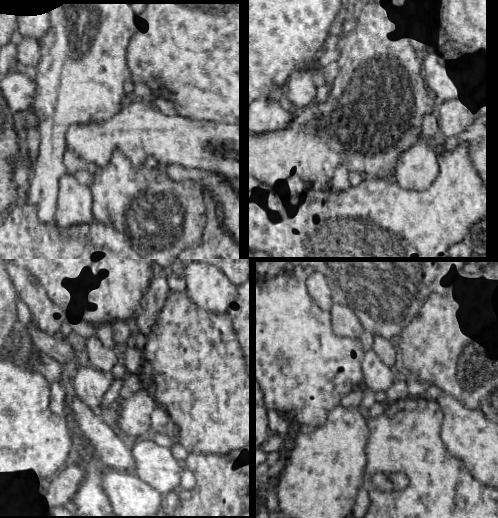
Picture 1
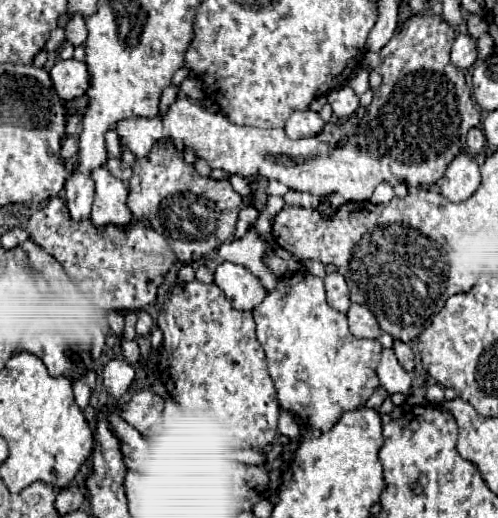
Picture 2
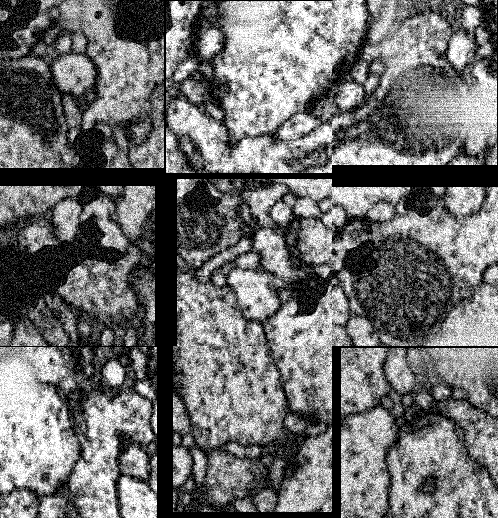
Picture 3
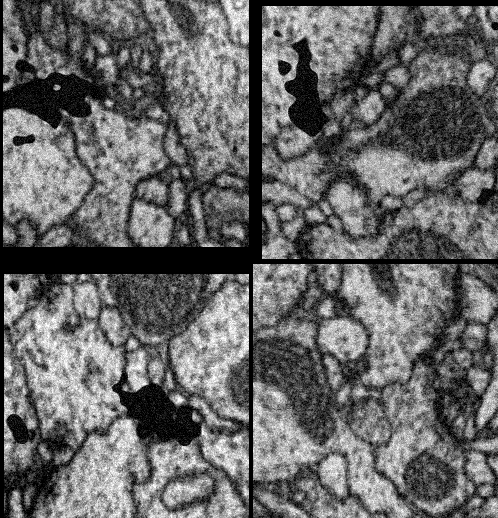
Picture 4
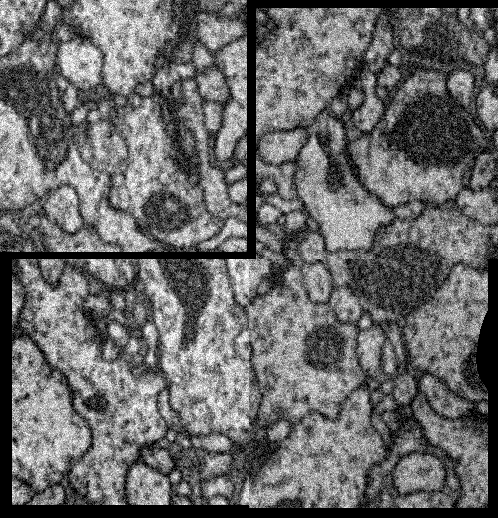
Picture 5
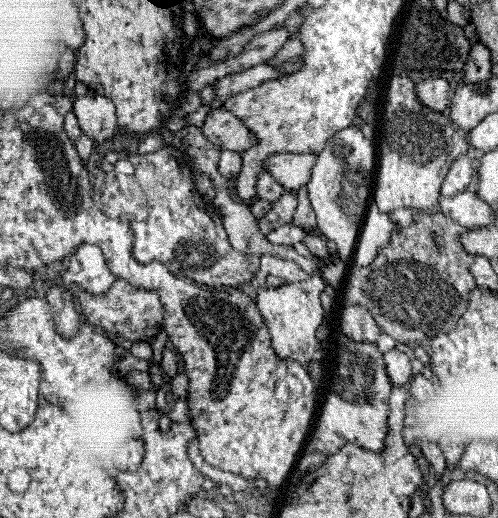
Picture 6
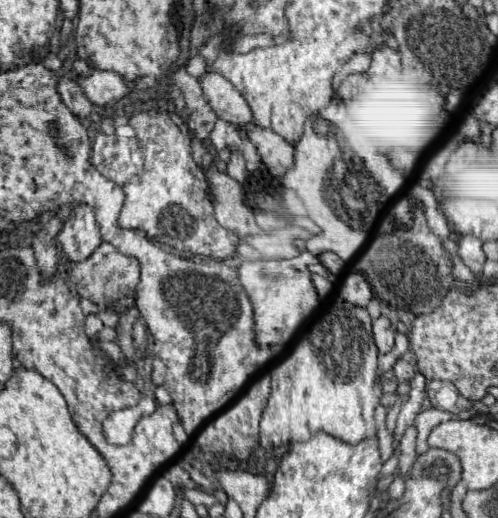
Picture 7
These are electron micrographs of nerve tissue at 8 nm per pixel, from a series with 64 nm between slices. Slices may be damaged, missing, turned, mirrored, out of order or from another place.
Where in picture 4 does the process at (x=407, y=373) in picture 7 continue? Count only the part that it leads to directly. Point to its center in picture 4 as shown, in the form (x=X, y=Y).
(x=156, y=368)

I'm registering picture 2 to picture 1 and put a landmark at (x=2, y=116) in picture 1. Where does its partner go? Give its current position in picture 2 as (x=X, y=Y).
(x=45, y=103)

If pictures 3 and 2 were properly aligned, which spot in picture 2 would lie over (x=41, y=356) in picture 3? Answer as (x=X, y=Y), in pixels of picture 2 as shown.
(x=51, y=355)

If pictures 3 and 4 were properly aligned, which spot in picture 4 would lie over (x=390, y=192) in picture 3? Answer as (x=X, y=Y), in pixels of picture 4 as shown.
(x=400, y=180)

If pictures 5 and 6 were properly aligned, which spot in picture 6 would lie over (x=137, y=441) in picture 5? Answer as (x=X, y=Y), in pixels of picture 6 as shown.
(x=172, y=488)

